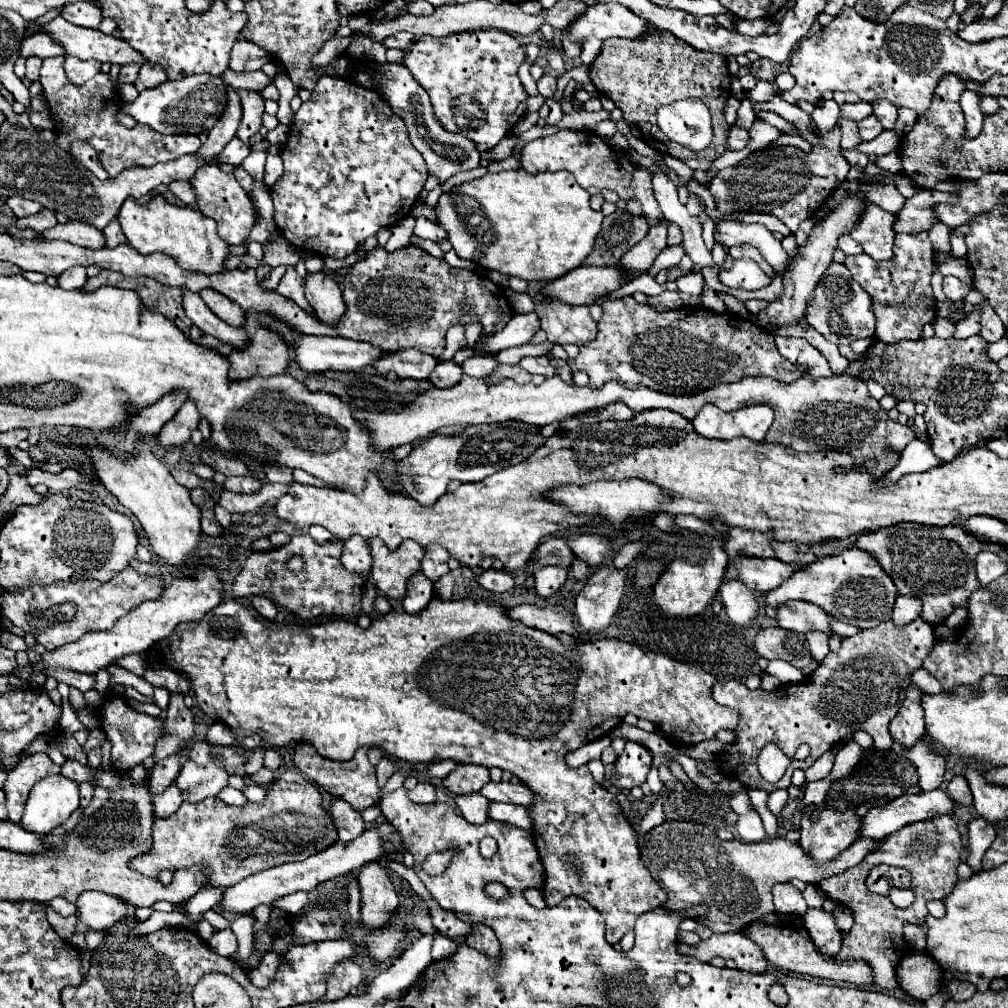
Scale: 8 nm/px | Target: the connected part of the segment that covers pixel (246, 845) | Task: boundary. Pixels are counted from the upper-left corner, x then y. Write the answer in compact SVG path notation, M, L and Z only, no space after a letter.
M284 771L274 775L262 803L232 807L210 797L200 803L184 801L172 817L156 819L152 849L146 855L134 857L132 869L148 877L158 877L162 869L174 871L204 863L210 869L208 881L214 887L226 889L258 871L304 861L336 841L336 827L316 785L298 771Z

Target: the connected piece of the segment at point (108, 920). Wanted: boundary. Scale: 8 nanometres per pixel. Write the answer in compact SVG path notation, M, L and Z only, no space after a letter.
M84 891L76 899L76 931L102 931L126 917L128 905L100 891Z

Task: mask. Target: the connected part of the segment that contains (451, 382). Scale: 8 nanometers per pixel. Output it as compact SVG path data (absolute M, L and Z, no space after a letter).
M446 361L446 363L438 363L436 369L428 375L428 381L438 387L438 389L448 389L454 387L462 377L462 367L456 365L454 361Z

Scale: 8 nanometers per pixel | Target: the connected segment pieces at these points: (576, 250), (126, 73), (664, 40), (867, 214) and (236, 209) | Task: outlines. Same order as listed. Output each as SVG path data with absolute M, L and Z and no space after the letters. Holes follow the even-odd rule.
M524 169L486 173L482 179L456 185L450 193L440 195L438 201L438 221L448 231L448 241L458 257L524 281L554 281L580 267L592 253L592 245L602 229L602 219L602 211L590 207L590 193L582 189L568 171L538 175L530 175Z
M128 65L128 67L122 67L120 69L120 77L118 77L118 83L134 83L136 77L138 77L138 65Z
M652 33L644 39L616 39L604 41L602 51L596 61L590 65L590 79L596 89L610 97L618 109L622 109L624 119L630 125L636 125L642 133L642 139L656 151L682 159L694 171L708 171L712 163L726 151L726 139L730 125L724 119L724 103L730 91L730 73L726 67L726 59L718 53L704 53L698 49L688 47L684 41L678 41L672 33ZM680 99L700 99L710 109L712 125L714 125L714 139L708 149L700 153L692 153L682 145L674 145L660 133L656 125L656 111L664 103L680 101Z
M868 203L850 235L864 247L864 253L868 253L872 259L888 261L892 257L892 245L896 235L892 229L894 223L896 215L880 209L874 203Z
M204 165L194 173L194 177L190 179L190 185L196 191L198 211L212 217L218 223L218 235L224 241L228 241L230 245L244 243L246 235L250 233L250 229L256 221L256 209L248 197L248 193L234 179L234 175L220 171L218 165Z

